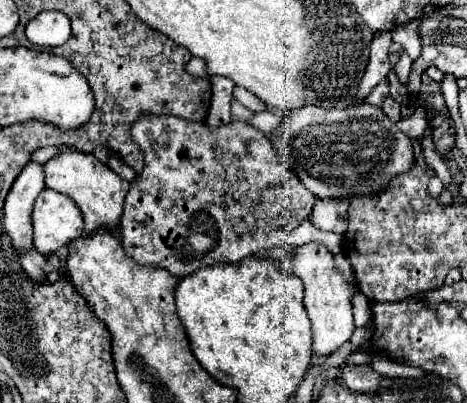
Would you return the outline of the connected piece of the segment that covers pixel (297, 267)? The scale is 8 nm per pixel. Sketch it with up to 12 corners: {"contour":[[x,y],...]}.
{"contour":[[324,244],[294,250],[312,352],[330,356],[354,332],[352,292]]}

